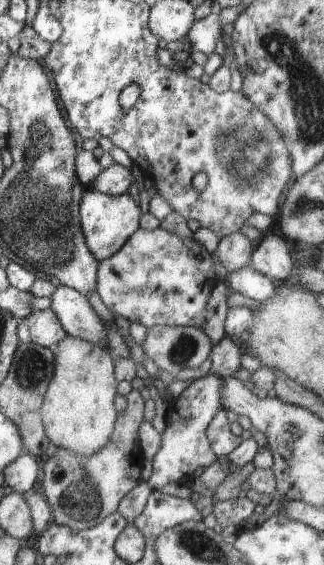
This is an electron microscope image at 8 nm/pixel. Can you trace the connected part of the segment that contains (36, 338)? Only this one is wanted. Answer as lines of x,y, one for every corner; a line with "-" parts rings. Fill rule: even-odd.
52,307
35,310
28,320
31,340
57,353
58,345
68,336
68,333
55,310

